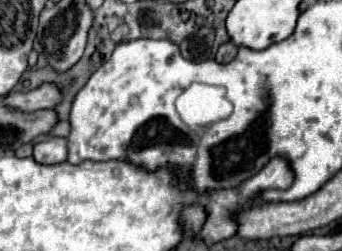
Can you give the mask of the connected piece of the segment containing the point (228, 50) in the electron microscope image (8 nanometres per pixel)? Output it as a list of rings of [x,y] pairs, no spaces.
[[[228,41],[228,43],[222,43],[222,45],[218,47],[216,61],[220,61],[220,63],[228,63],[228,61],[232,61],[232,59],[236,57],[236,53],[238,53],[238,47],[236,47],[232,41]]]

